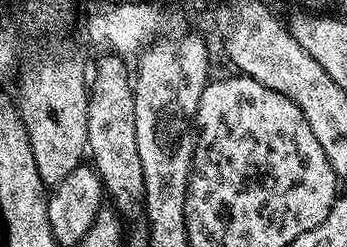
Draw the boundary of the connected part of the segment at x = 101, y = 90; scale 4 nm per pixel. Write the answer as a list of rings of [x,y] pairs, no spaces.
[[[115,53],[103,58],[91,77],[88,103],[88,152],[106,194],[111,195],[120,212],[140,206],[144,198],[143,169],[139,162],[135,132],[135,103],[132,78],[126,60]]]

